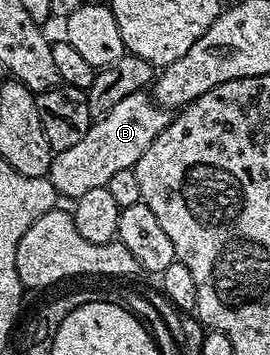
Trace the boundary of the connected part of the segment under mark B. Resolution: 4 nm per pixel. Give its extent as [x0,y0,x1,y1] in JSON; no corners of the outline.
[49,91,168,198]

